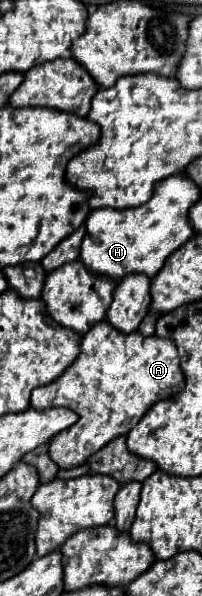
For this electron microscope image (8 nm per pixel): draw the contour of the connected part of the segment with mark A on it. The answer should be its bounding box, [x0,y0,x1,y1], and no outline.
[31,321,185,469]

